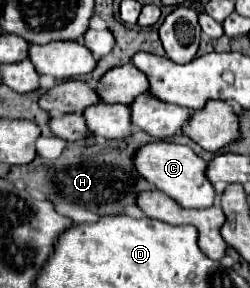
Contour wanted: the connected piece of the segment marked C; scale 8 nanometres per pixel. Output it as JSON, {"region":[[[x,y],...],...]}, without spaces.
{"region":[[[170,141],[148,143],[136,153],[136,169],[140,171],[140,175],[144,175],[144,179],[148,179],[148,183],[152,183],[152,187],[164,191],[166,195],[176,199],[182,207],[204,209],[212,207],[214,203],[216,189],[206,177],[208,163],[186,145],[176,145]]]}

